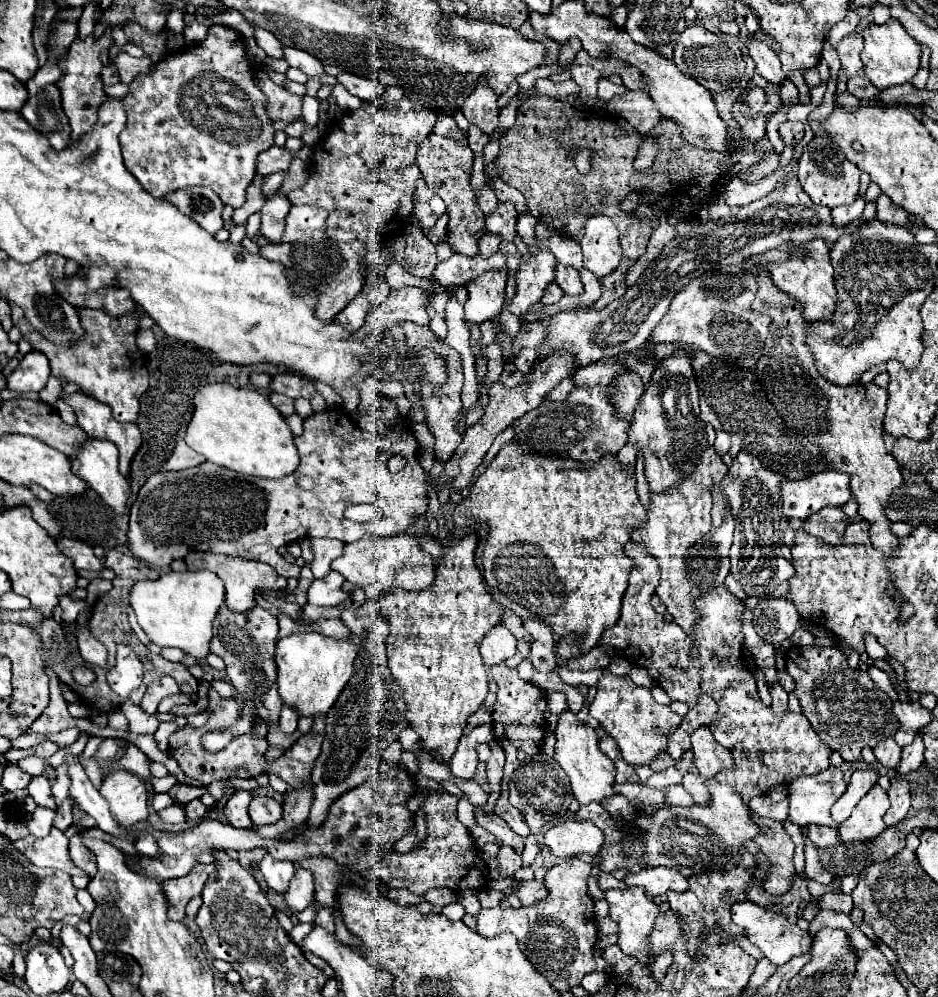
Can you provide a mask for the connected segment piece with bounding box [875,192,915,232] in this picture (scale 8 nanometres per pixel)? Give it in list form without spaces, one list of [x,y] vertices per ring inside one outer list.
[[[881,192],[875,202],[877,202],[877,218],[879,218],[881,222],[893,222],[893,224],[899,224],[899,226],[907,226],[911,232],[915,232],[915,230],[907,224],[909,214],[907,214],[903,208],[899,208],[897,204],[893,204],[893,202],[889,200],[889,196],[885,196],[885,194]]]

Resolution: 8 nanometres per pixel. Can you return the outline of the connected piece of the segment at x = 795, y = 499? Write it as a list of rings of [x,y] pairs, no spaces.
[[[835,470],[817,472],[803,480],[785,478],[781,482],[781,502],[787,518],[807,520],[813,512],[825,506],[841,506],[851,498],[849,476]]]

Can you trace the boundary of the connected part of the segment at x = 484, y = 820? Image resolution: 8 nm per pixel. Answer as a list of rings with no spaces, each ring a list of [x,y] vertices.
[[[475,808],[475,812],[477,812],[477,820],[479,820],[479,824],[481,824],[485,830],[493,832],[503,844],[511,846],[517,854],[523,854],[523,850],[525,850],[525,842],[523,842],[523,838],[517,836],[517,834],[515,834],[515,832],[501,820],[501,818],[497,818],[497,816],[487,816],[487,814],[481,812],[481,808]]]

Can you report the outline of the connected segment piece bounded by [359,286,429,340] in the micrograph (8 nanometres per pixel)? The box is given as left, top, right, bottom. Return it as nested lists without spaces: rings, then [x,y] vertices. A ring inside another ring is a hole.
[[[401,288],[391,290],[383,304],[369,308],[365,324],[361,326],[361,336],[379,340],[389,334],[395,322],[415,322],[421,326],[429,324],[429,314],[425,310],[427,292],[421,288]]]

